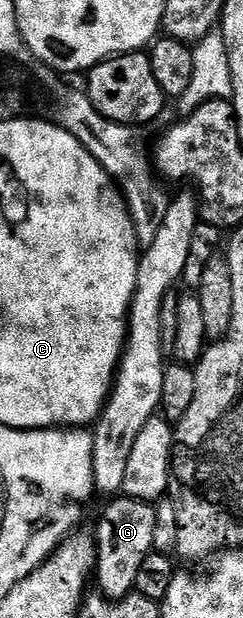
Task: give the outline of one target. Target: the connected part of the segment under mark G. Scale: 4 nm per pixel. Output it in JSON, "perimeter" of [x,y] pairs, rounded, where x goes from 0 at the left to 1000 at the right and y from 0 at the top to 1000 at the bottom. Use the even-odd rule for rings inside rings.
{"perimeter":[[[486,806],[407,835],[407,850],[383,854],[391,869],[391,888],[407,893],[391,905],[387,937],[407,939],[403,956],[436,964],[444,971],[494,971],[514,968],[531,960],[560,956],[556,943],[564,929],[576,927],[580,913],[597,903],[630,892],[630,861],[646,853],[646,832],[638,816],[601,816],[593,809],[527,809]]]}

